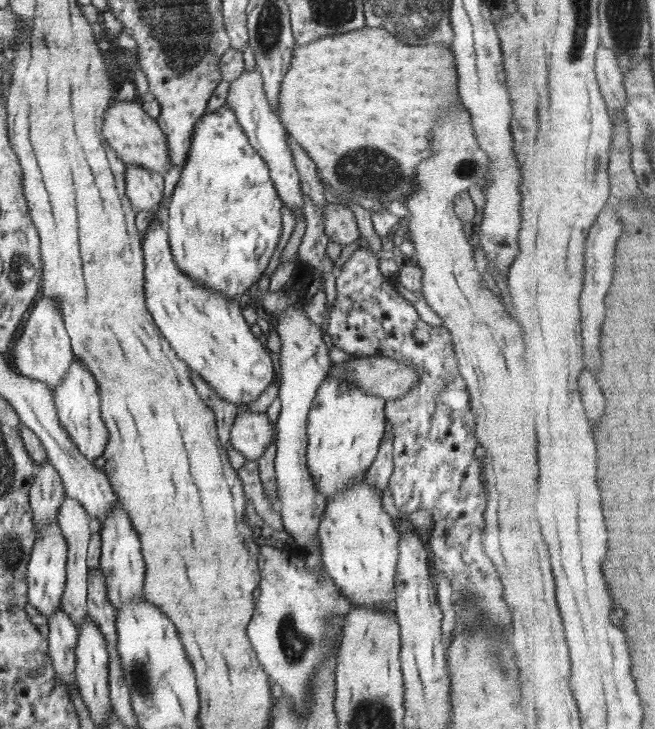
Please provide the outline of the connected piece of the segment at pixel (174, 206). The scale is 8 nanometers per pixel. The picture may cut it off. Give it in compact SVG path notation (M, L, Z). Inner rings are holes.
M226 105L216 109L216 111L206 112L198 119L198 123L194 125L194 131L192 131L192 141L190 141L190 147L188 147L188 157L186 157L186 163L184 163L184 169L180 173L178 183L172 191L171 197L167 202L166 210L166 230L169 235L169 246L173 255L173 260L176 262L181 272L184 272L189 278L197 280L197 282L203 282L207 285L207 288L216 290L219 294L227 296L227 298L245 298L248 290L254 283L261 278L261 275L268 267L272 255L274 254L276 247L280 242L280 236L282 236L282 199L277 193L276 187L272 182L268 165L265 160L252 148L252 145L248 142L248 137L244 134L240 123L236 120L234 111Z

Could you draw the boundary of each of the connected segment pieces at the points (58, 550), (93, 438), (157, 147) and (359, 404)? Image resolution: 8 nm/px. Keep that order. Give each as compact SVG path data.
M59 524L48 528L35 528L36 540L30 552L27 568L28 606L34 607L43 617L50 618L61 606L62 594L66 586L67 546Z
M74 359L62 384L54 388L53 399L60 424L70 434L76 448L86 456L86 460L94 463L96 458L103 456L104 448L108 444L108 429L101 417L100 388L96 384L96 378Z
M113 98L104 111L102 132L108 144L125 165L142 165L150 171L164 174L170 171L170 156L166 136L160 128L157 119L146 114L142 103L130 100L116 101Z
M326 376L318 386L307 416L307 464L310 476L318 486L317 492L325 500L336 497L339 491L348 490L352 484L365 480L368 468L376 458L380 442L385 436L385 408L386 400L381 396L364 393L344 380Z

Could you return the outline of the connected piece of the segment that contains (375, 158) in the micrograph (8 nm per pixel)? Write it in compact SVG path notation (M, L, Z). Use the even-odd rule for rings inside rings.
M362 27L360 30L354 30L354 32L342 32L340 34L334 34L334 36L322 36L322 38L318 38L318 40L314 40L314 42L310 42L310 44L306 44L306 46L295 45L293 48L294 57L292 57L292 61L290 61L290 67L288 67L288 71L284 75L284 80L282 81L282 85L280 85L280 93L278 93L278 110L280 110L280 120L284 125L284 128L288 130L288 134L304 148L304 152L308 154L311 158L312 162L316 165L316 170L318 170L318 175L320 176L322 182L326 186L328 186L334 192L348 192L350 194L355 194L355 196L365 196L367 198L388 198L389 200L401 200L405 202L406 195L414 189L414 172L416 172L416 166L422 163L422 160L430 157L432 152L428 152L428 148L432 148L432 136L430 136L430 128L432 128L432 120L436 120L436 108L438 108L438 104L444 104L444 102L450 102L450 100L456 100L458 96L458 86L456 86L456 82L458 82L459 76L457 74L456 62L453 54L453 50L448 48L448 46L444 46L444 44L440 44L440 42L436 42L436 44L426 44L426 46L406 46L406 44L400 44L388 29L385 28L372 28L372 27Z

